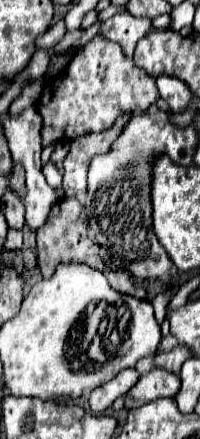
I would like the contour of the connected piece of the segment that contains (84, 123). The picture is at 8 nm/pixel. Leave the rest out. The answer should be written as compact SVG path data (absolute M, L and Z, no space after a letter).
M96 35L90 43L86 43L60 77L52 77L38 103L38 111L44 119L42 127L42 147L60 141L72 141L82 133L104 131L114 125L114 119L122 111L148 111L152 103L158 99L156 81L142 81L146 71L136 67L130 59L126 59L122 47L118 43L106 41L104 35Z

